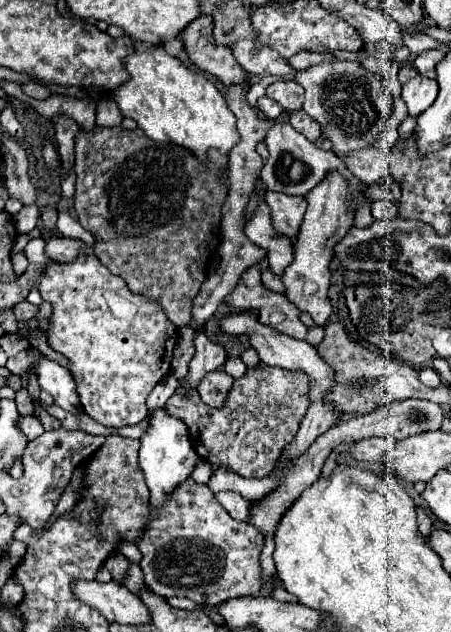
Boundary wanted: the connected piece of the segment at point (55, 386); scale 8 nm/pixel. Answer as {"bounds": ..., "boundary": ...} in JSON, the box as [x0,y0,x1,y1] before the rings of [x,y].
{"bounds":[34,357,80,411],"boundary":[[[44,357],[34,363],[34,373],[38,377],[40,387],[54,397],[56,405],[66,411],[80,411],[76,385],[66,367],[62,367],[58,361],[50,361]]]}

